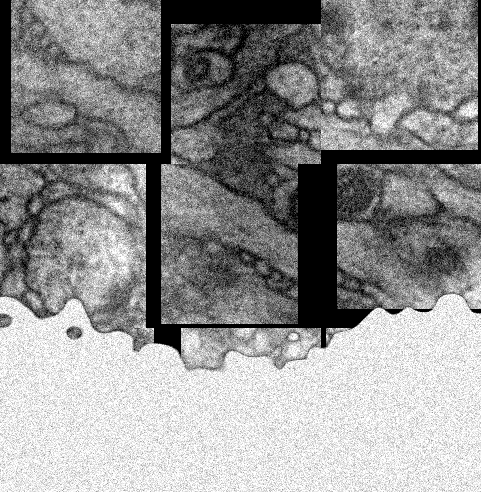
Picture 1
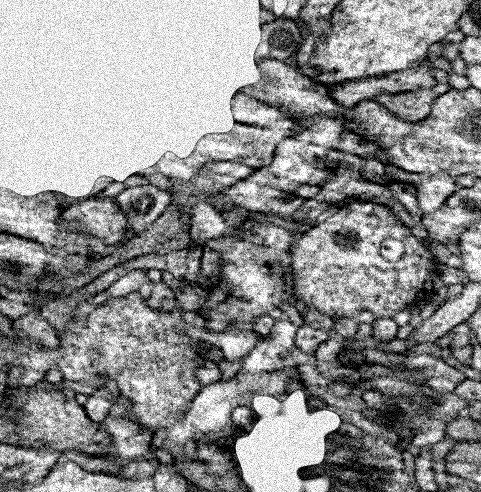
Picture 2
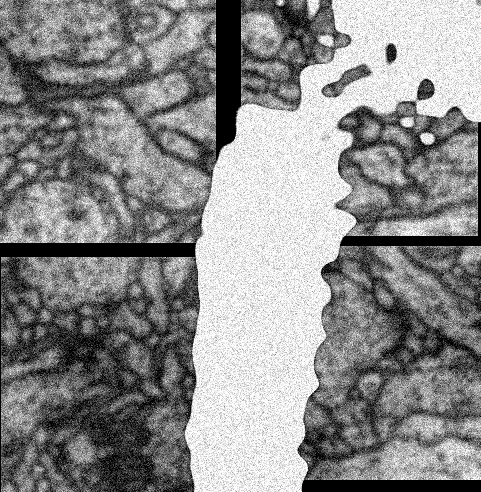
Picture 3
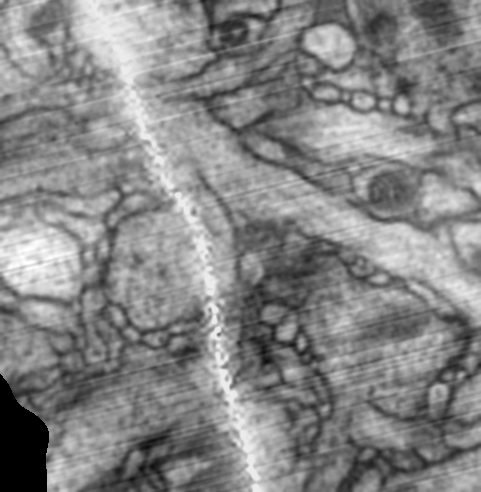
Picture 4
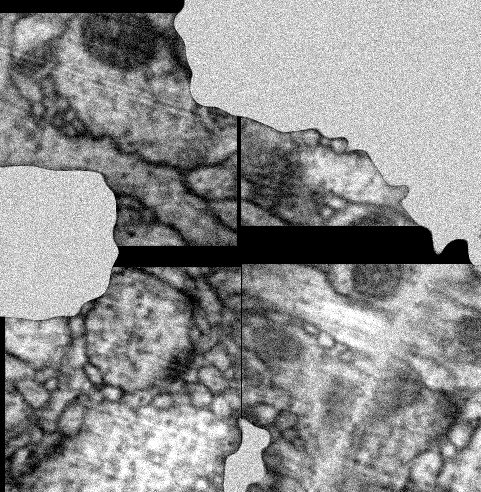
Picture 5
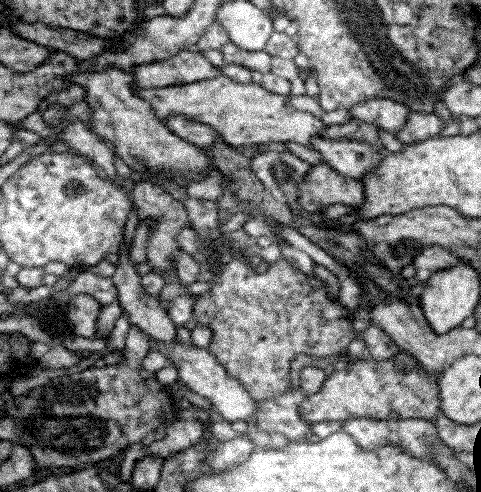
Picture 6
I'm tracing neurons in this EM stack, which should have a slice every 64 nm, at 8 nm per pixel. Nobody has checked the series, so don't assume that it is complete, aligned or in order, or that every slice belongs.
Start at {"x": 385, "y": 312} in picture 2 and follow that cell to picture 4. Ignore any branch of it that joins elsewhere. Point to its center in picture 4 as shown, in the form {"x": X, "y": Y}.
{"x": 163, "y": 269}

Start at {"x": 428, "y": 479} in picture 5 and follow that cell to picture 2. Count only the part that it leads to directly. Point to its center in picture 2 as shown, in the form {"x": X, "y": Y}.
{"x": 98, "y": 405}

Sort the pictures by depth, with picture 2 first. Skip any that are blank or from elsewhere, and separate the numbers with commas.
2, 6, 3, 4, 1, 5

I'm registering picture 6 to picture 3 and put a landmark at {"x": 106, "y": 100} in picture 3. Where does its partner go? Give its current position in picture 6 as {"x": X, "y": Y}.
{"x": 111, "y": 73}

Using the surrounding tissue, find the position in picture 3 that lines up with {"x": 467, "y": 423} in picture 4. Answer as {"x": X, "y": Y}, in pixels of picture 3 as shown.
{"x": 398, "y": 416}

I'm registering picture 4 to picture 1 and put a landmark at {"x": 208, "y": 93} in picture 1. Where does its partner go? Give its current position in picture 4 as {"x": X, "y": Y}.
{"x": 247, "y": 58}

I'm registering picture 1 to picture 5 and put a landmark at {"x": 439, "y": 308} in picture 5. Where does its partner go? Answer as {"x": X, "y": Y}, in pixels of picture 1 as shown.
{"x": 404, "y": 239}

